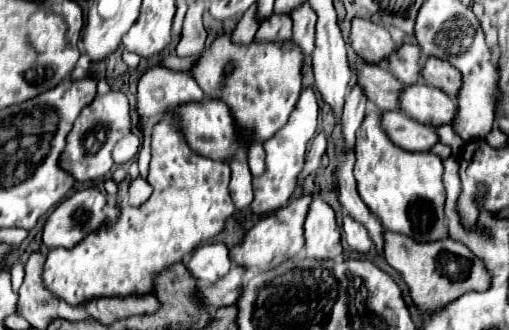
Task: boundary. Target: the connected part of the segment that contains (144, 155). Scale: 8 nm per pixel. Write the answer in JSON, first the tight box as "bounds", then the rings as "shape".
{"bounds":[137,65,203,177],"shape":[[[155,65],[155,67],[147,69],[141,75],[139,87],[137,87],[137,115],[139,115],[139,127],[143,131],[143,145],[141,145],[139,153],[137,153],[141,177],[147,177],[147,171],[149,171],[149,161],[151,161],[151,131],[153,131],[155,123],[159,123],[159,119],[167,111],[171,111],[171,109],[175,109],[179,105],[191,103],[191,101],[201,101],[201,99],[203,99],[203,91],[201,91],[197,81],[189,73],[171,71],[171,69],[165,69],[161,65]]]}

